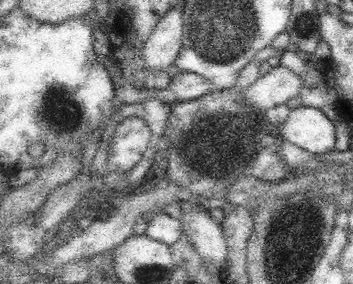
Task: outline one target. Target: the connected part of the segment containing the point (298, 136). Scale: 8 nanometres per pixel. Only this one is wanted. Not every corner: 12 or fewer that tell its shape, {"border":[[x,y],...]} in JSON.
{"border":[[293,108],[281,140],[318,158],[335,150],[335,122],[319,108]]}

